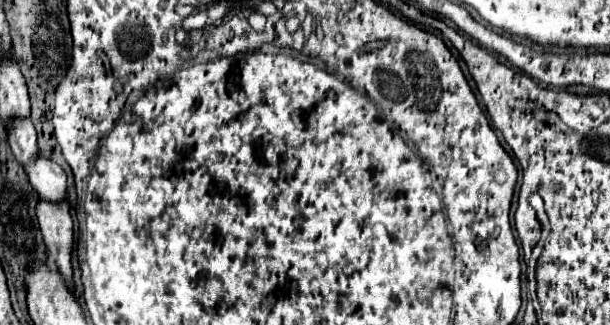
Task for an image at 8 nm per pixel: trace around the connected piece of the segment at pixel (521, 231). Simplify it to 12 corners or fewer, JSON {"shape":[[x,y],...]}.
{"shape":[[518,201],[516,233],[526,259],[538,239],[538,221],[528,201]]}

